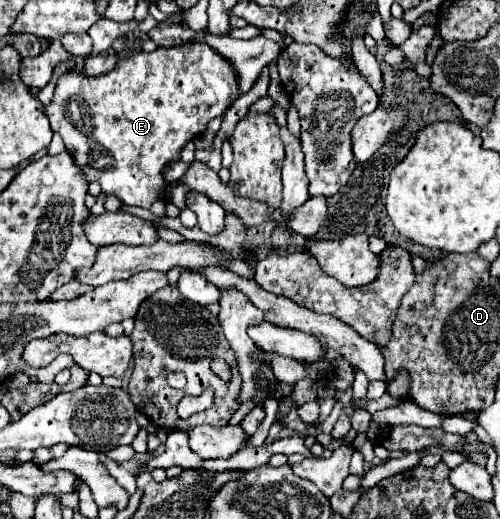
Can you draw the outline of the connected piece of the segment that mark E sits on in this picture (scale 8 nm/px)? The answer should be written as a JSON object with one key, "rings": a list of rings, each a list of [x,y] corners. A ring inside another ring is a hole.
{"rings":[[[187,42],[187,44],[181,44],[181,46],[173,46],[173,48],[157,48],[153,52],[135,52],[133,56],[125,58],[125,60],[119,60],[117,66],[113,70],[109,70],[107,74],[101,74],[101,76],[83,76],[81,72],[79,74],[61,74],[57,78],[57,84],[55,84],[55,94],[53,94],[53,100],[49,106],[43,106],[43,112],[47,114],[49,118],[49,124],[53,128],[53,132],[57,132],[63,142],[65,142],[65,148],[67,152],[71,152],[71,156],[75,158],[75,166],[79,164],[79,170],[83,170],[87,182],[99,182],[101,190],[105,194],[111,194],[111,196],[117,196],[123,204],[127,206],[139,206],[139,208],[147,208],[151,210],[157,218],[165,218],[165,206],[167,206],[167,182],[163,178],[163,168],[169,164],[169,162],[175,162],[179,160],[179,154],[181,154],[181,148],[193,140],[197,134],[205,132],[209,120],[213,120],[215,116],[223,114],[227,110],[227,106],[235,100],[235,96],[239,94],[239,88],[237,88],[237,78],[233,74],[233,68],[231,64],[219,56],[213,48],[209,48],[207,44],[203,42]]]}

